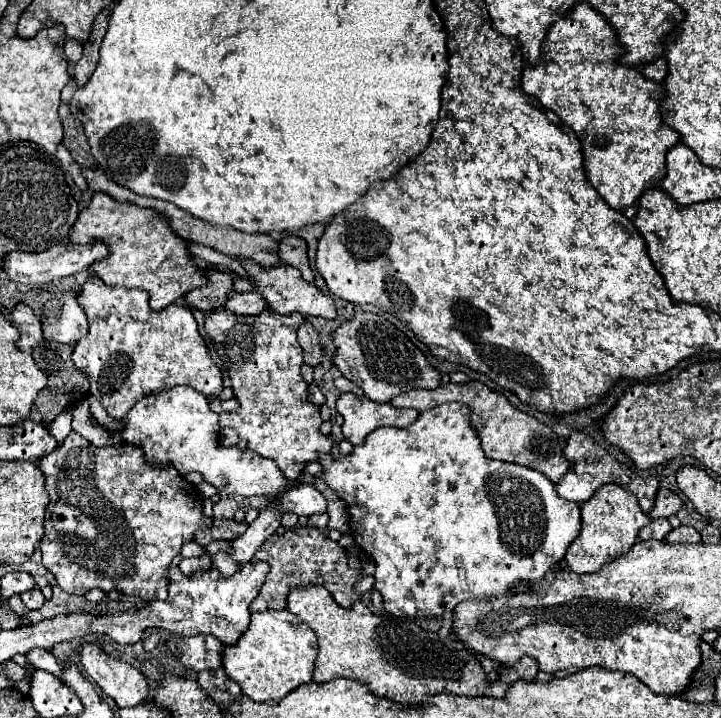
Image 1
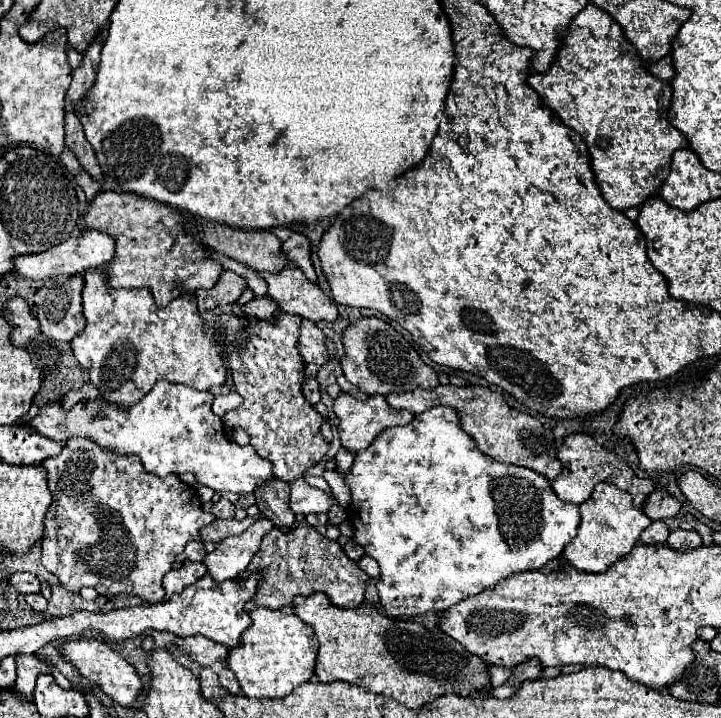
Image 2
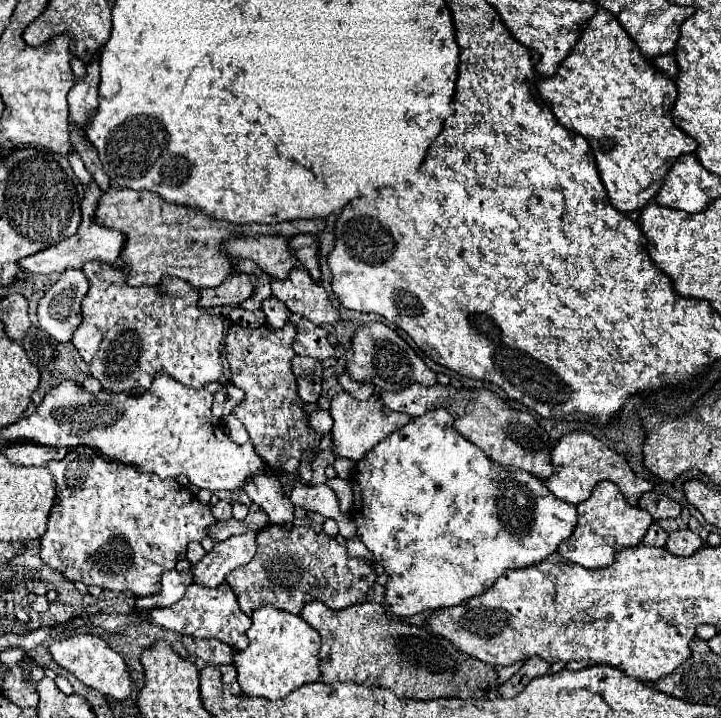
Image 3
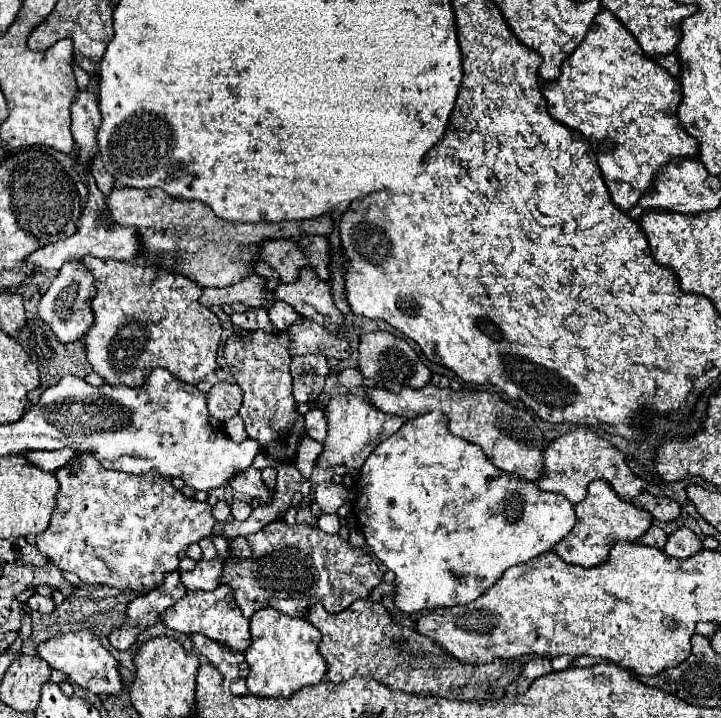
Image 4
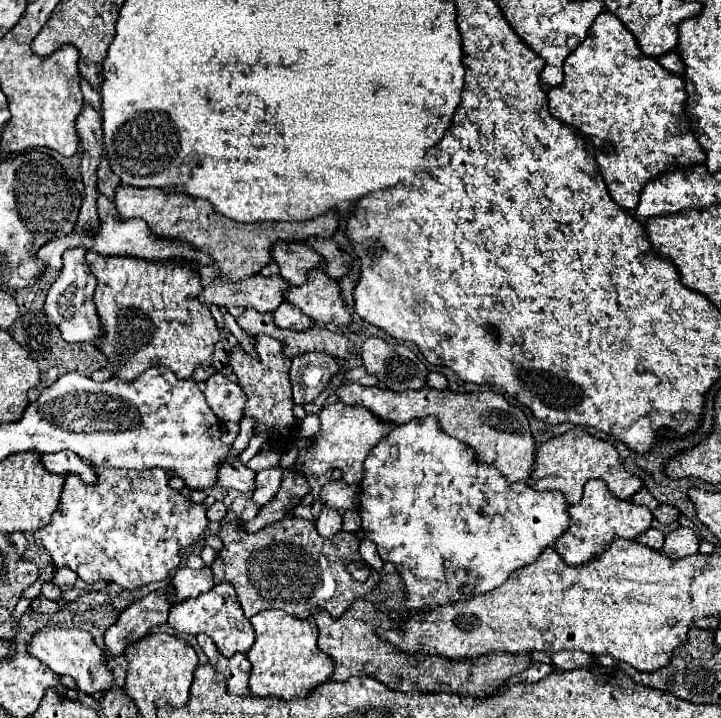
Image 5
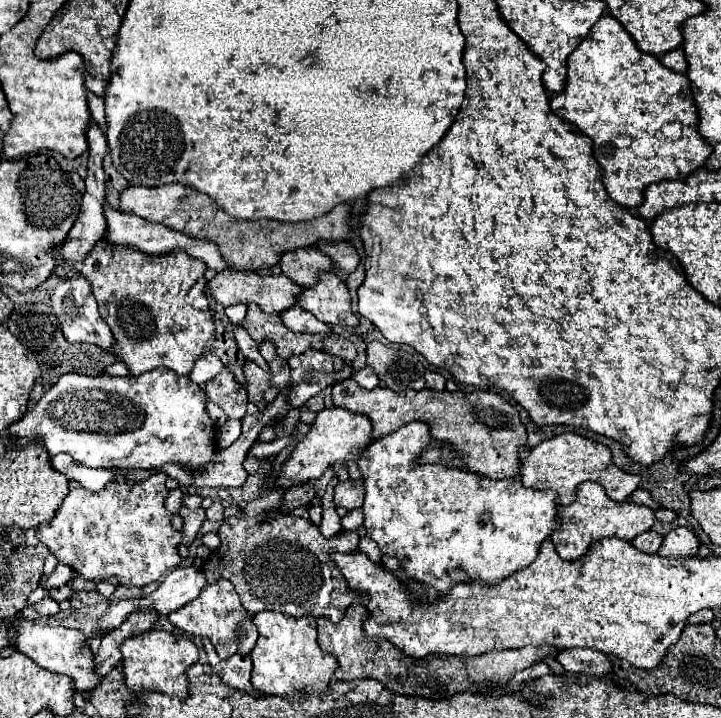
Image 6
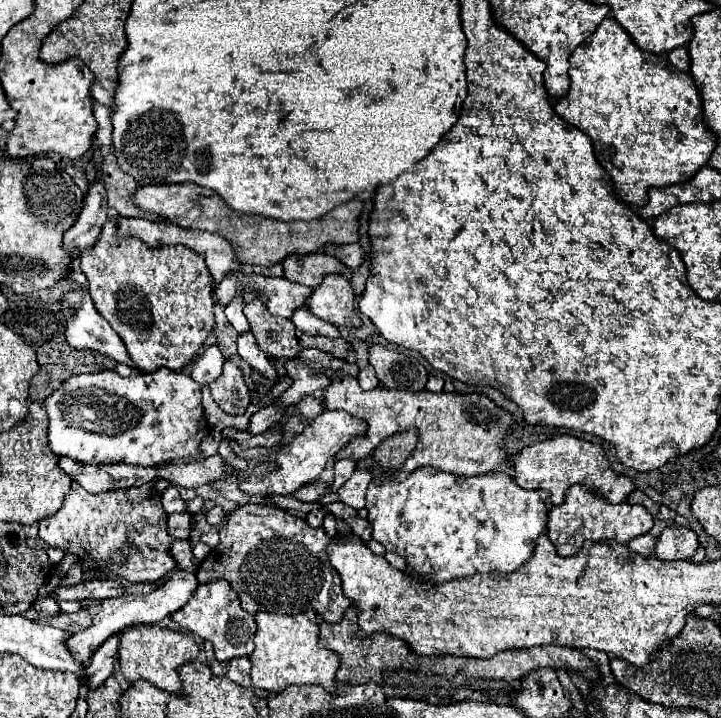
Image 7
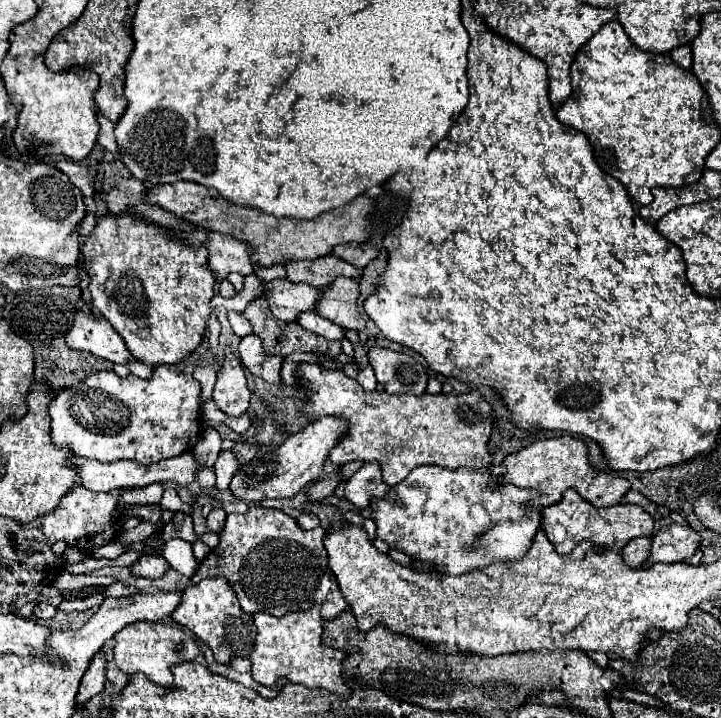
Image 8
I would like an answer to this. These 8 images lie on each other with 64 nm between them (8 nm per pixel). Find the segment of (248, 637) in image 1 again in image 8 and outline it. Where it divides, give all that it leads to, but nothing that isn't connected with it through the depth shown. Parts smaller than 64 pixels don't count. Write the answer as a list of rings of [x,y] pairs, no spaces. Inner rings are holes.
[[[320,605],[310,610],[300,610],[286,614],[282,618],[258,612],[254,614],[254,624],[258,628],[256,644],[250,654],[252,676],[262,686],[274,686],[280,678],[292,684],[302,684],[306,688],[322,688],[336,696],[350,696],[350,688],[342,680],[342,660],[346,652],[328,648],[322,644],[322,616]]]

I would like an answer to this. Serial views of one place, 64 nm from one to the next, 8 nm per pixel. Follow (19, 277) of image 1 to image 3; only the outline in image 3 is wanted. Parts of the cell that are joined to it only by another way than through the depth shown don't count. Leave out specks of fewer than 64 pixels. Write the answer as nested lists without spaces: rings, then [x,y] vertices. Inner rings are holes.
[[[76,152],[70,154],[70,166],[72,166],[74,174],[78,176],[78,180],[82,182],[82,186],[86,190],[86,196],[84,196],[84,202],[82,202],[82,222],[78,226],[78,232],[72,238],[58,242],[56,246],[50,246],[46,250],[40,250],[40,252],[36,252],[32,256],[22,258],[20,266],[24,268],[24,272],[30,272],[30,274],[52,274],[52,272],[64,272],[66,268],[82,268],[84,262],[88,262],[88,260],[100,260],[100,262],[108,262],[108,264],[118,264],[118,260],[122,258],[126,236],[122,232],[114,230],[114,228],[106,228],[106,226],[100,226],[100,224],[94,222],[96,206],[98,206],[98,200],[102,196],[102,190],[98,188],[98,184],[94,182],[92,174],[86,170],[82,158],[78,158]]]

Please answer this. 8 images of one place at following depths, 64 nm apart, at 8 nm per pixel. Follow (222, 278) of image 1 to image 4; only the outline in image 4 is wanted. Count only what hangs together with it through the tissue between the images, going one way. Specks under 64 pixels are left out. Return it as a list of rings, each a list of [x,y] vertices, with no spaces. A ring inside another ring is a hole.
[[[252,274],[238,284],[226,286],[226,288],[204,288],[200,302],[202,306],[230,306],[236,302],[242,302],[250,308],[270,308],[270,304],[276,298],[266,288],[266,280],[258,274]]]

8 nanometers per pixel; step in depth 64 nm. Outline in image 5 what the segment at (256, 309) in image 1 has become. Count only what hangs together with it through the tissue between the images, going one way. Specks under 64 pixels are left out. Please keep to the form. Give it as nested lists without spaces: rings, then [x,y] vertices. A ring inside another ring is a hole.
[[[282,304],[276,312],[274,312],[274,322],[280,326],[280,328],[288,328],[288,330],[308,330],[310,326],[314,326],[314,320],[308,318],[298,306],[294,304]]]

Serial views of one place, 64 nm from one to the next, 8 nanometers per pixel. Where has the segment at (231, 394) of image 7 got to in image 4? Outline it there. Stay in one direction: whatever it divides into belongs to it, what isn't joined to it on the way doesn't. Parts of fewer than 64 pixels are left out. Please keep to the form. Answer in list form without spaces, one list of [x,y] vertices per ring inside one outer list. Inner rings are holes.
[[[216,382],[206,396],[210,416],[214,416],[220,422],[228,422],[232,416],[238,414],[238,408],[242,406],[242,390],[238,384]]]

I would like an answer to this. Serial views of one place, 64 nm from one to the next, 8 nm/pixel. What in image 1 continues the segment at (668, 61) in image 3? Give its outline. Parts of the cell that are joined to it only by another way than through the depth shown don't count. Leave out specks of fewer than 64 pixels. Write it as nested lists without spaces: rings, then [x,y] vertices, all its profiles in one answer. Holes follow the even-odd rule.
[[[658,58],[656,62],[644,66],[642,72],[646,78],[652,78],[654,82],[664,82],[664,78],[668,74],[668,62],[666,62],[666,58]]]

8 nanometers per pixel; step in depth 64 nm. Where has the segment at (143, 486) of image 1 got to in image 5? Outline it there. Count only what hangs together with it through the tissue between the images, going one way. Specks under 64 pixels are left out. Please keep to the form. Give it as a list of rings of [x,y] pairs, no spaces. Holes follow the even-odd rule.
[[[94,470],[98,472],[98,484],[94,486],[84,484],[76,474],[66,476],[60,504],[52,514],[50,524],[34,532],[36,544],[50,552],[58,568],[66,566],[74,570],[88,584],[102,580],[120,584],[126,590],[134,590],[150,582],[166,580],[180,564],[180,550],[190,548],[208,528],[206,506],[192,504],[178,490],[168,488],[168,474],[164,470],[152,470],[152,476],[130,470]]]

